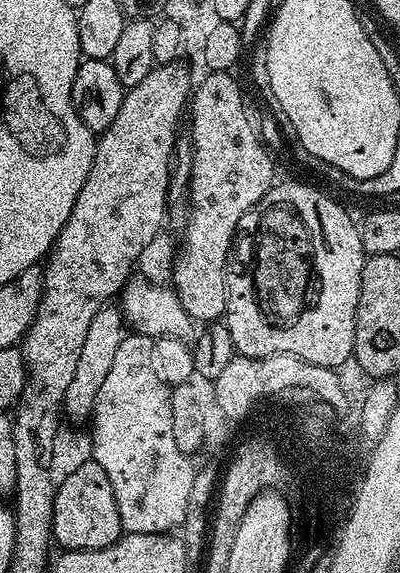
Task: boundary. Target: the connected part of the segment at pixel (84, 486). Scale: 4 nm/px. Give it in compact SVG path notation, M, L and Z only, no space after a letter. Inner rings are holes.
M94 460L82 463L72 474L66 475L56 486L54 499L54 523L52 540L61 550L105 549L122 536L118 503L114 499L114 487L106 479L106 471Z

